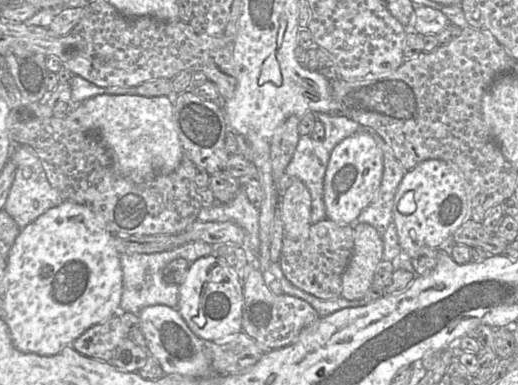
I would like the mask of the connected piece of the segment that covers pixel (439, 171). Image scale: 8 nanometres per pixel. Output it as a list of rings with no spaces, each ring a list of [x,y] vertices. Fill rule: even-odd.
[[[428,159],[406,172],[394,198],[393,222],[397,228],[401,249],[409,259],[423,247],[444,248],[454,232],[469,218],[466,181],[456,165],[442,159]]]

